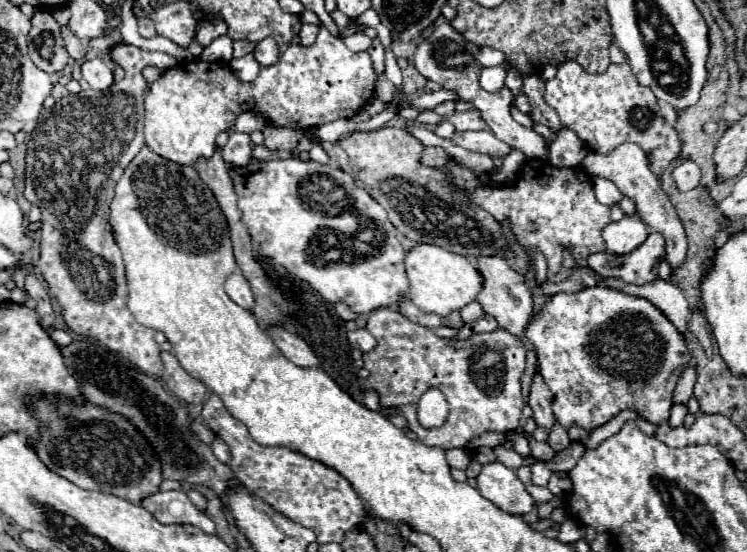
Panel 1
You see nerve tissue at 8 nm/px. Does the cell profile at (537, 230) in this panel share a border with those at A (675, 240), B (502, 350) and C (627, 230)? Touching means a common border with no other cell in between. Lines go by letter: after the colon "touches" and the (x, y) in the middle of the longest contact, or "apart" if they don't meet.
A: touches (585, 172)
B: apart
C: touches (603, 236)

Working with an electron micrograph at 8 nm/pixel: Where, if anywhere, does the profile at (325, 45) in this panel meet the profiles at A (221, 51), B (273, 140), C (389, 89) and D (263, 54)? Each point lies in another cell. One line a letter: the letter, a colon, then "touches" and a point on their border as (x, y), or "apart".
A: touches (212, 62)
B: touches (286, 127)
C: touches (374, 85)
D: touches (273, 63)

